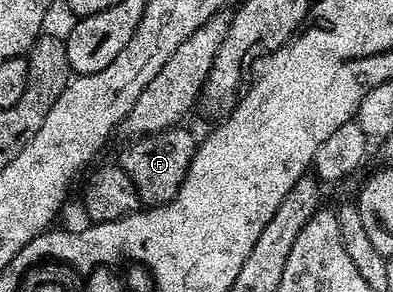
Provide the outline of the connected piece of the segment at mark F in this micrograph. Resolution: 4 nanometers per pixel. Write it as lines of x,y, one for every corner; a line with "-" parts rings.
178,125
171,130
137,137
133,146
128,146
121,152
118,164
130,176
130,180
134,180
136,190
145,203
165,206
167,202
174,200
178,188
184,183
190,160
196,154
198,145
198,138
184,129
183,125

